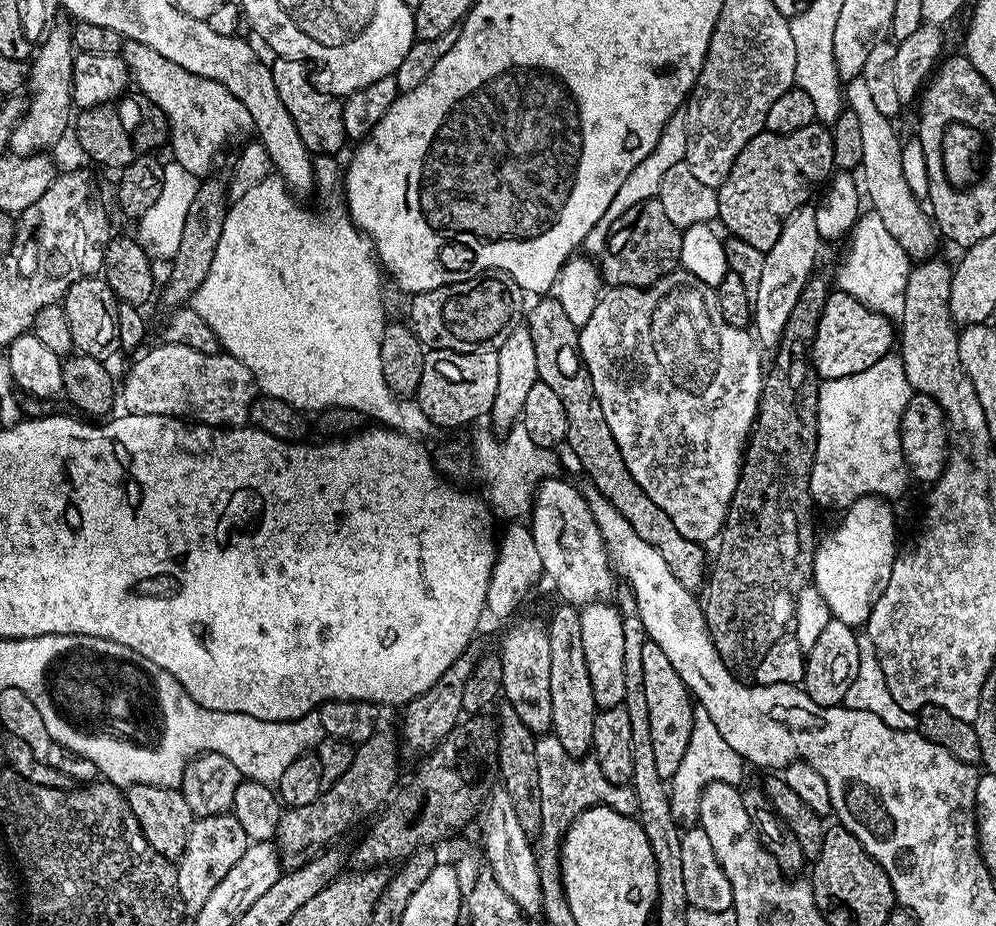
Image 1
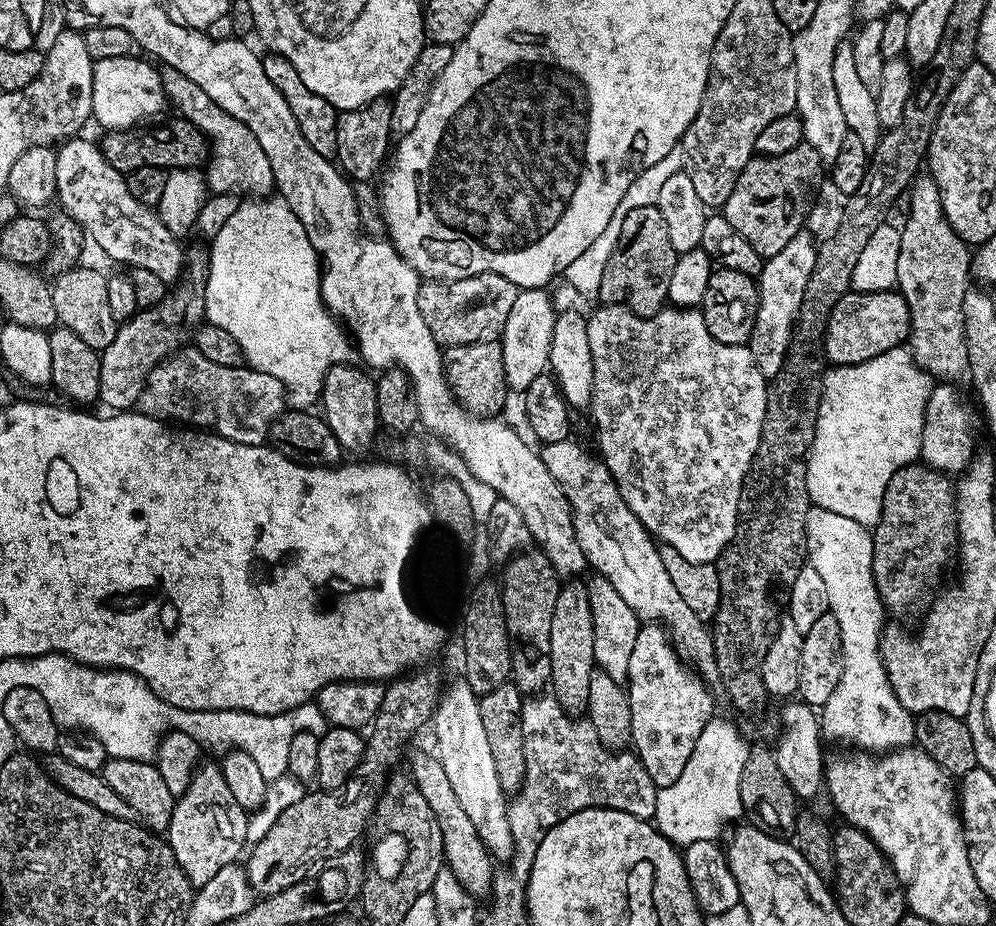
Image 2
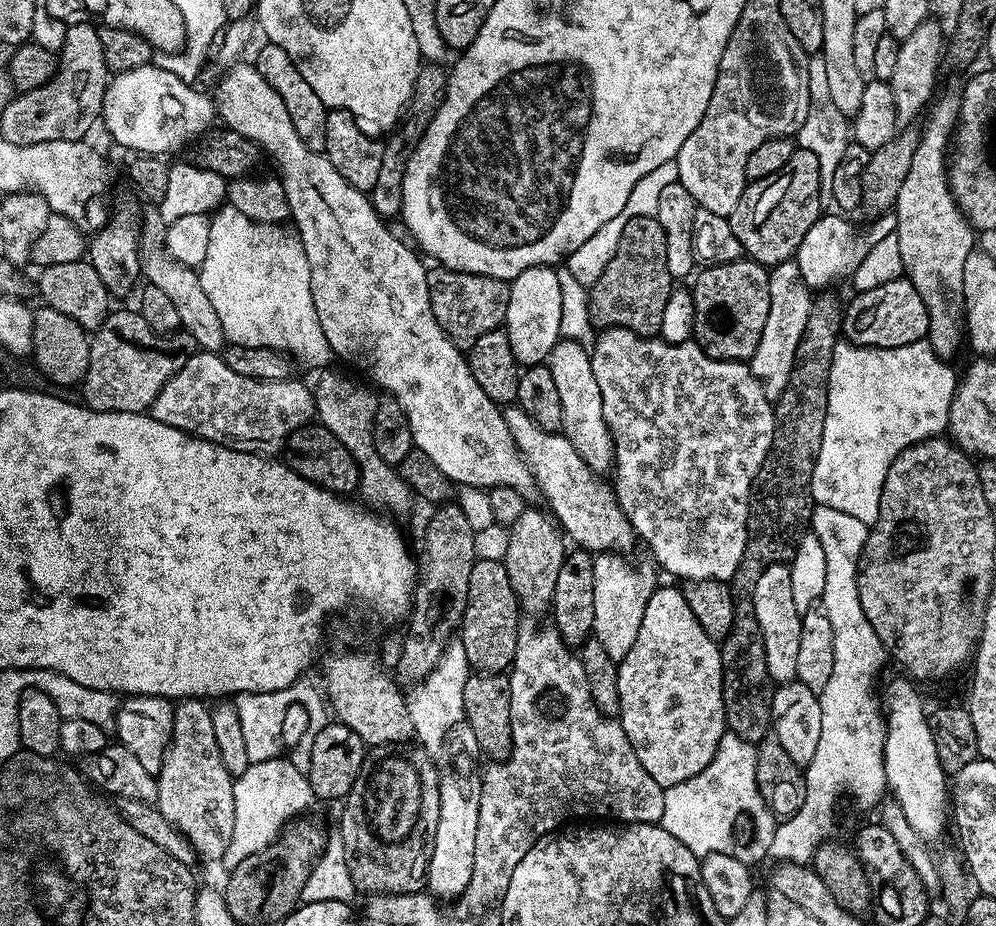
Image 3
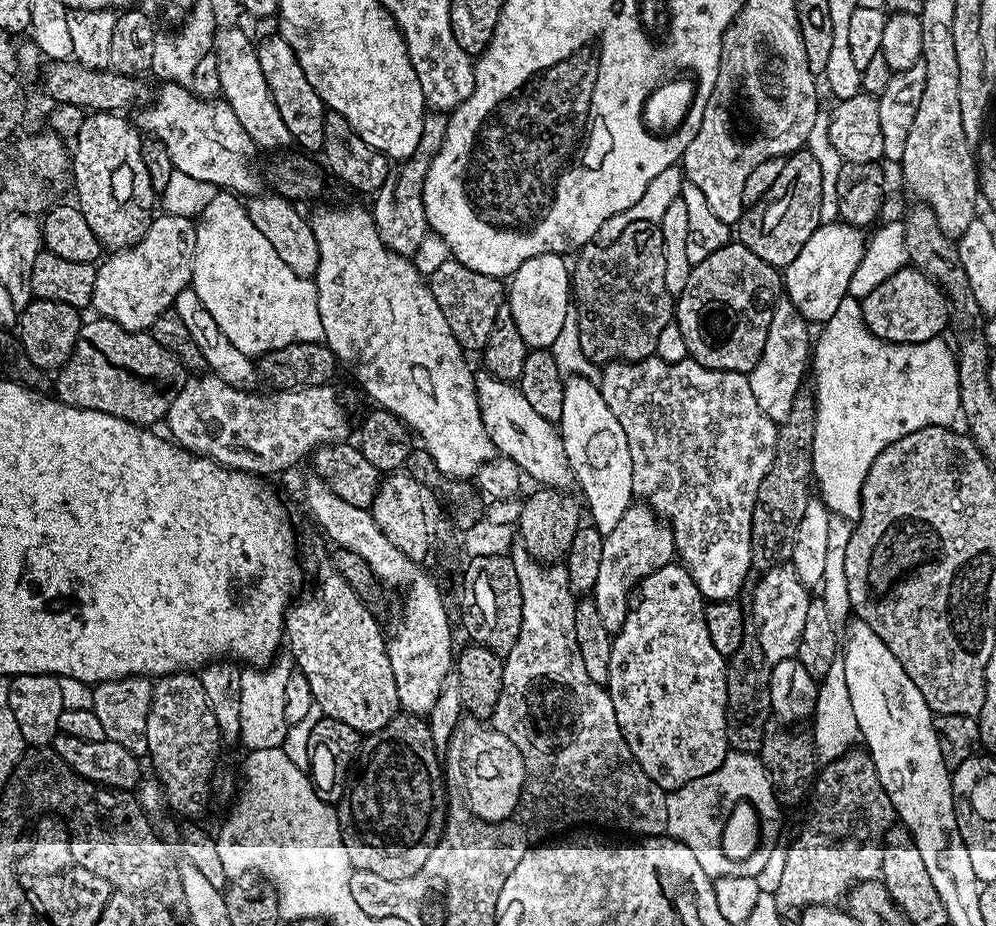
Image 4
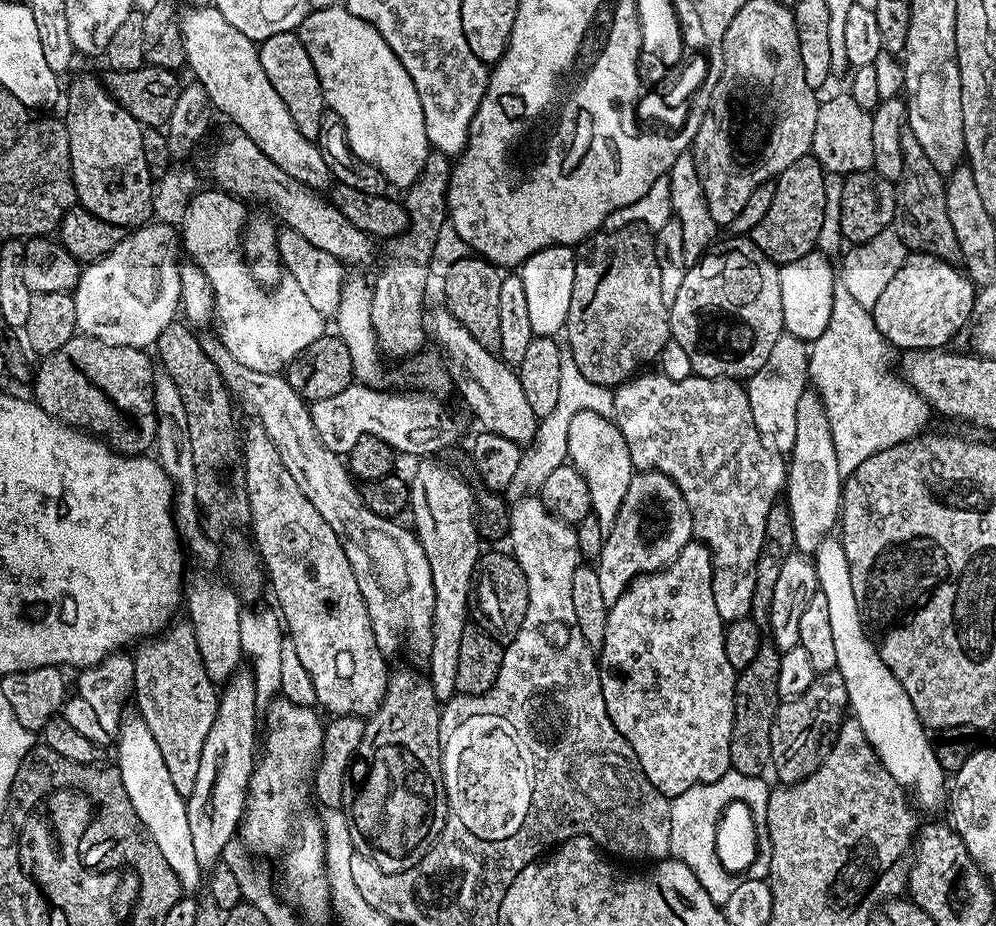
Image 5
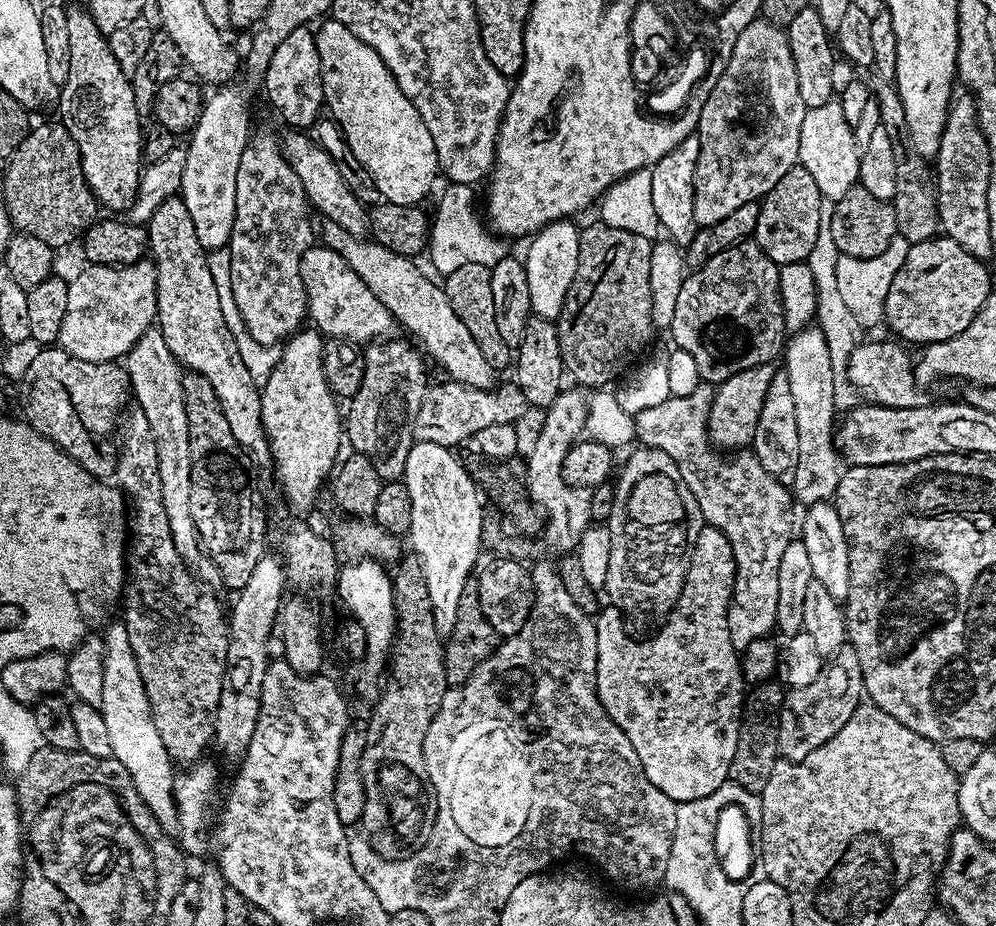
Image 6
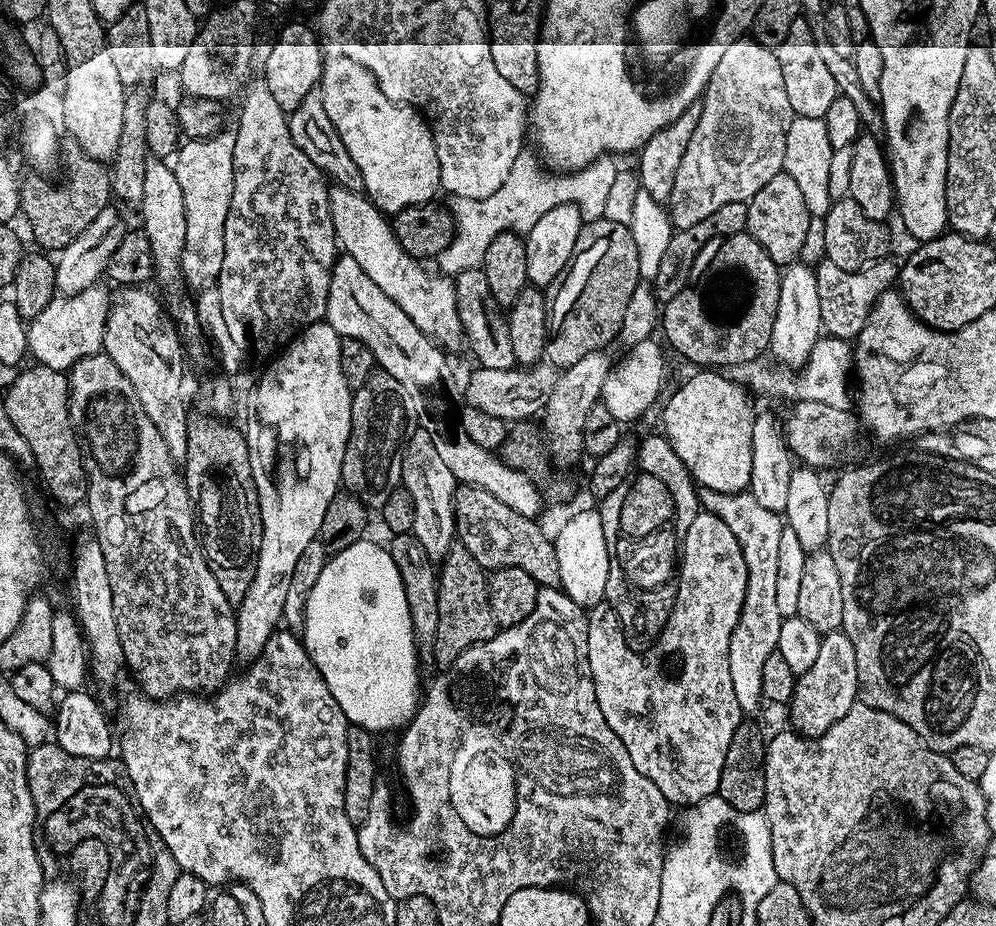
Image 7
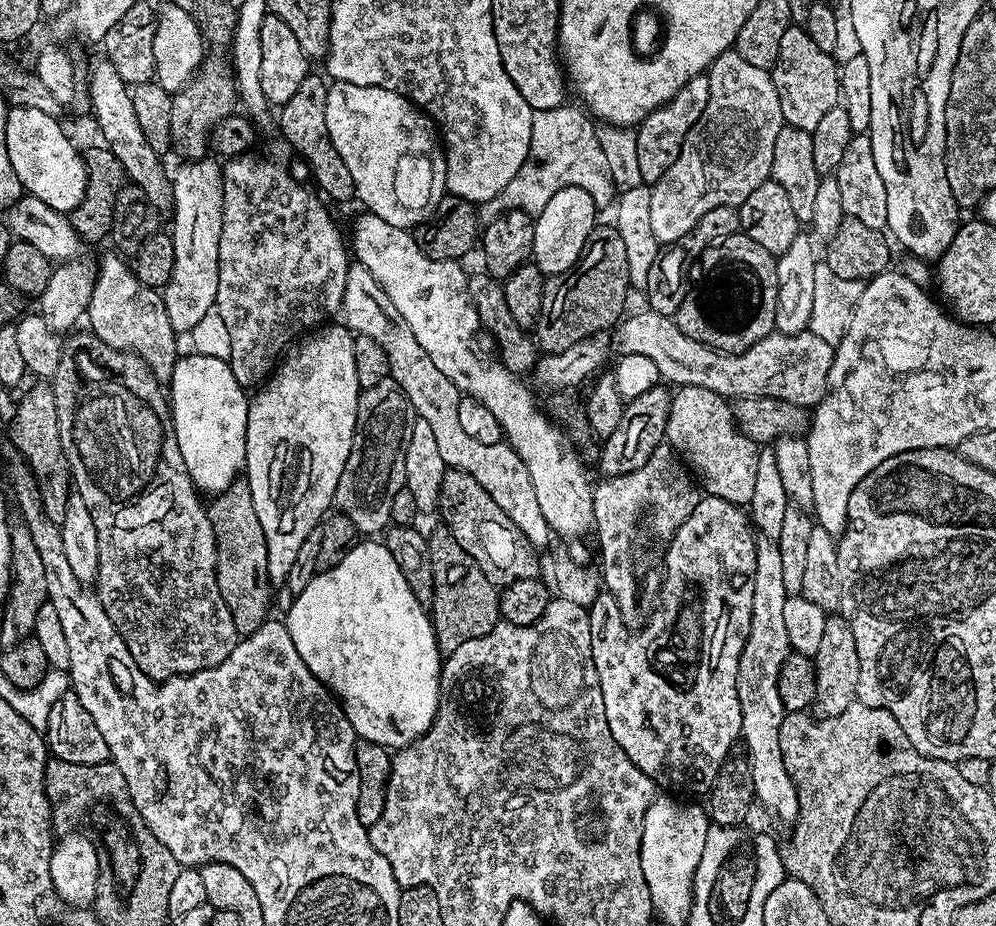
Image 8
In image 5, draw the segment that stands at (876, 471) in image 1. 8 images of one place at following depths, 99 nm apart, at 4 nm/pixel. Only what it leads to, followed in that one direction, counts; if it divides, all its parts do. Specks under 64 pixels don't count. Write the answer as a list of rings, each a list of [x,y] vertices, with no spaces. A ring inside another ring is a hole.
[[[836,282],[833,286],[833,310],[829,325],[820,337],[810,344],[808,374],[811,387],[820,395],[822,406],[825,407],[835,453],[838,456],[838,468],[844,478],[858,470],[858,466],[875,452],[900,444],[903,440],[911,440],[928,420],[928,401],[912,388],[902,375],[892,373],[894,360],[888,357],[888,352],[890,353],[888,340],[874,326],[870,309],[861,306],[844,284]]]

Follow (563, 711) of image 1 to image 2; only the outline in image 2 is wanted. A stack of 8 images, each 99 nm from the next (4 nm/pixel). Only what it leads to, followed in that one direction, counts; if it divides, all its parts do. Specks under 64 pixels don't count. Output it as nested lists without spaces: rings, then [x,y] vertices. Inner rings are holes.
[[[583,579],[561,583],[550,614],[550,642],[546,659],[550,662],[550,692],[565,710],[587,709],[590,698],[590,674],[594,670],[594,622],[590,610],[588,586]]]

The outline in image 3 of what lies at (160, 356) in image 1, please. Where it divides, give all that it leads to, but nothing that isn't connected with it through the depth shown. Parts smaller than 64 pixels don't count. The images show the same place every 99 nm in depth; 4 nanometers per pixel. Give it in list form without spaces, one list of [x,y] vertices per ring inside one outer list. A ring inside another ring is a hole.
[[[197,350],[162,386],[154,398],[150,414],[166,426],[191,432],[203,440],[231,442],[239,452],[259,452],[261,456],[279,453],[296,428],[307,425],[314,416],[313,389],[299,378],[255,380],[242,378],[225,362],[223,355]]]

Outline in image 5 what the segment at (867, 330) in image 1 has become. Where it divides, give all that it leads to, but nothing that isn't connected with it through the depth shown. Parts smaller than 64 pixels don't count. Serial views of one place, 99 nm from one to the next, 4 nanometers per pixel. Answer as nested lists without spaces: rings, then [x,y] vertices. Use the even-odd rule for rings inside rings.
[[[912,252],[904,259],[904,264],[898,270],[898,274],[890,278],[890,283],[882,290],[878,302],[874,302],[870,311],[874,318],[874,326],[885,336],[893,349],[943,349],[951,345],[948,343],[959,334],[960,327],[968,319],[973,319],[977,291],[977,285],[972,283],[967,272],[957,265],[948,264],[928,253]]]

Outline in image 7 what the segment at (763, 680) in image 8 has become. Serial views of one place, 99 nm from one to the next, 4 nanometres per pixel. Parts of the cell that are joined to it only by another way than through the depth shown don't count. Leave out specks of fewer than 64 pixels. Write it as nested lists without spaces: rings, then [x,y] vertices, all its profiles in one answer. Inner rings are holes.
[[[705,488],[699,493],[703,511],[713,512],[738,538],[748,567],[746,598],[740,611],[734,634],[730,634],[730,682],[734,682],[734,698],[738,698],[741,713],[756,712],[762,705],[762,666],[778,646],[778,630],[782,617],[778,614],[778,545],[785,521],[781,513],[766,510],[750,490],[738,493],[718,493]]]

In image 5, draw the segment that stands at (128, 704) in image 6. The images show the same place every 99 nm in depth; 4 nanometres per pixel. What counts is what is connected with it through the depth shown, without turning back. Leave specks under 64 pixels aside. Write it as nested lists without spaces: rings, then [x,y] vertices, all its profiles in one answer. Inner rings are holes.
[[[129,715],[121,723],[116,742],[114,764],[122,774],[122,786],[126,786],[126,795],[130,797],[130,806],[134,806],[134,814],[138,814],[140,827],[148,833],[154,846],[158,846],[162,858],[166,858],[166,862],[169,863],[170,870],[174,870],[181,889],[192,894],[200,884],[202,869],[198,866],[198,854],[194,854],[194,842],[190,838],[190,822],[186,818],[186,797],[178,794],[178,789],[166,771],[162,750],[158,750],[158,742],[154,742],[150,726],[146,726],[140,715]]]

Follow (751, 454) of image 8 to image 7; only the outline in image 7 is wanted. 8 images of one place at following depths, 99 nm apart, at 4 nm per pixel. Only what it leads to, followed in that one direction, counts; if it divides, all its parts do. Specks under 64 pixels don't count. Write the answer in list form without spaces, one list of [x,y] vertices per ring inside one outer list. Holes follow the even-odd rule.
[[[698,370],[694,376],[690,377],[668,400],[663,412],[662,422],[664,424],[663,433],[675,453],[678,454],[683,464],[687,466],[688,472],[691,473],[693,481],[703,489],[712,489],[718,493],[738,493],[745,491],[750,486],[750,476],[753,470],[753,434],[754,422],[758,415],[757,408],[754,408],[752,400],[753,395],[747,387],[731,380],[726,374],[712,370]]]

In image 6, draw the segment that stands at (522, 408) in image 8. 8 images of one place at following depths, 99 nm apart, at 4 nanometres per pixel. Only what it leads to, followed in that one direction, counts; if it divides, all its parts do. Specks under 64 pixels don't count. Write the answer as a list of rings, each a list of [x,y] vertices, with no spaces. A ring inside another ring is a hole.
[[[292,130],[287,134],[289,136],[282,140],[284,157],[290,162],[294,174],[298,174],[298,182],[302,182],[302,190],[308,196],[309,205],[319,215],[321,212],[324,220],[338,222],[342,230],[350,230],[350,234],[355,236],[364,236],[368,232],[366,205],[354,198],[354,190],[346,186],[346,178],[342,178],[338,166],[334,166],[334,158],[330,158],[330,154],[326,154],[326,150],[322,150],[311,135],[300,130]]]

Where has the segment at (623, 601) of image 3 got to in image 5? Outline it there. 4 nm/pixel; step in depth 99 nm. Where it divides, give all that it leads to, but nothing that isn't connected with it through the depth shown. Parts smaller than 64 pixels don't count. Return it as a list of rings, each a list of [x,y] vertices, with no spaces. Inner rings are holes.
[[[651,470],[637,471],[630,482],[626,498],[623,499],[622,506],[617,511],[617,520],[613,522],[610,536],[611,547],[606,546],[600,551],[600,559],[595,565],[598,570],[598,579],[604,587],[602,598],[606,598],[608,605],[615,602],[618,595],[617,589],[627,585],[631,577],[643,576],[645,572],[654,572],[663,568],[687,544],[693,543],[690,506],[686,506],[682,490],[678,490],[678,486],[670,477]],[[648,504],[664,504],[664,533],[657,538],[656,545],[644,544],[643,540],[644,527],[648,524],[647,518],[644,517],[648,512]]]

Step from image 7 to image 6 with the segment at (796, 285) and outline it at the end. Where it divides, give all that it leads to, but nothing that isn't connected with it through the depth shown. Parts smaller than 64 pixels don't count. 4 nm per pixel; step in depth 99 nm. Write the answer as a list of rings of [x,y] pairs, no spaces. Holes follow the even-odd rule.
[[[807,326],[795,333],[787,341],[782,353],[783,371],[787,372],[790,378],[790,394],[794,394],[794,414],[797,419],[798,429],[798,463],[794,478],[790,485],[793,499],[800,505],[811,506],[813,504],[827,503],[835,497],[837,484],[840,481],[841,467],[840,455],[835,443],[836,429],[836,376],[837,369],[833,368],[830,362],[830,350],[826,346],[824,331],[818,326]]]

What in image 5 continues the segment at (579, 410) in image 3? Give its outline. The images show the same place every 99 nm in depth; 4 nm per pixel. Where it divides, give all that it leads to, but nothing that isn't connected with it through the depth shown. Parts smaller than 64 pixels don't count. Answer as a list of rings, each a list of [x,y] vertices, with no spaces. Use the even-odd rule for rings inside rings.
[[[582,410],[570,420],[567,444],[569,461],[586,478],[590,489],[592,514],[604,531],[609,531],[636,473],[626,440],[615,421],[592,410]]]

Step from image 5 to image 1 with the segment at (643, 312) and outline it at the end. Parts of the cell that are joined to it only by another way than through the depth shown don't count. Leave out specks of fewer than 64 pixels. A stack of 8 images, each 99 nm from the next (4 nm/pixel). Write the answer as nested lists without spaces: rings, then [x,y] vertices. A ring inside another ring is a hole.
[[[659,198],[630,207],[613,224],[604,251],[598,256],[598,271],[608,288],[647,288],[667,272],[677,271],[682,250],[681,229],[670,222]]]

